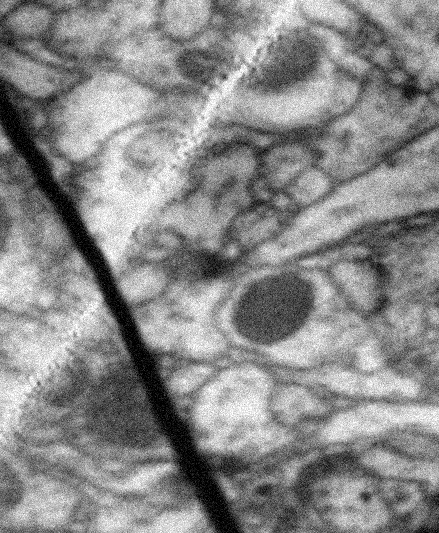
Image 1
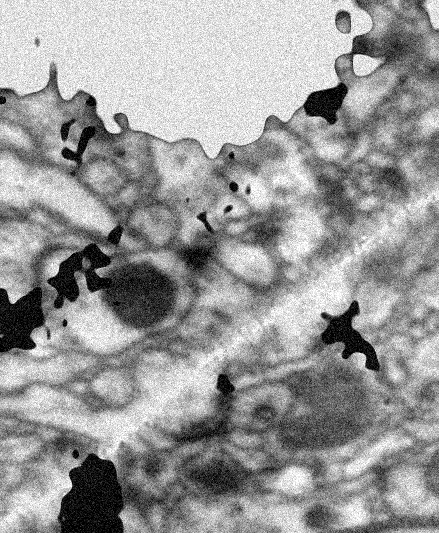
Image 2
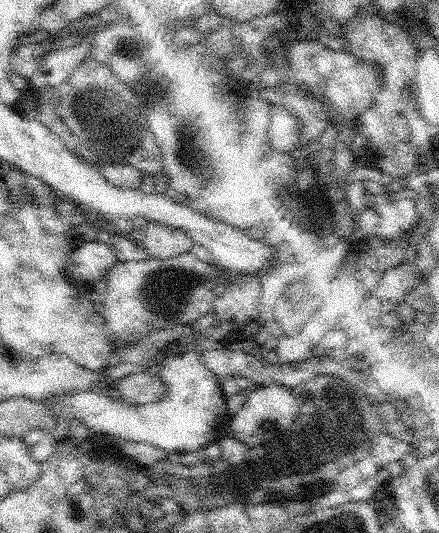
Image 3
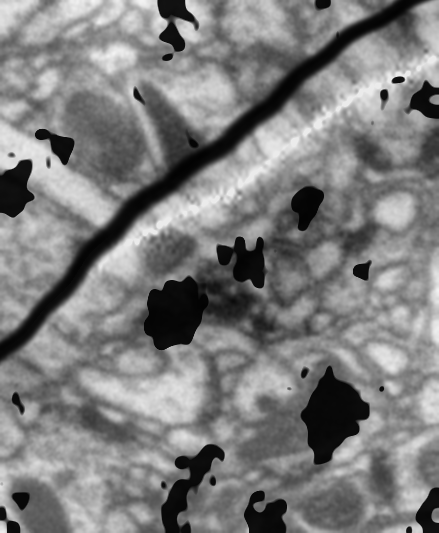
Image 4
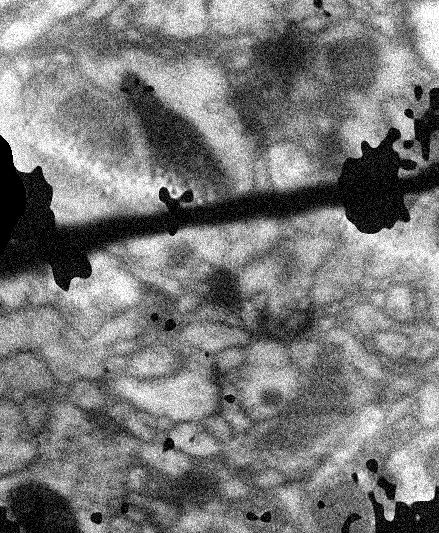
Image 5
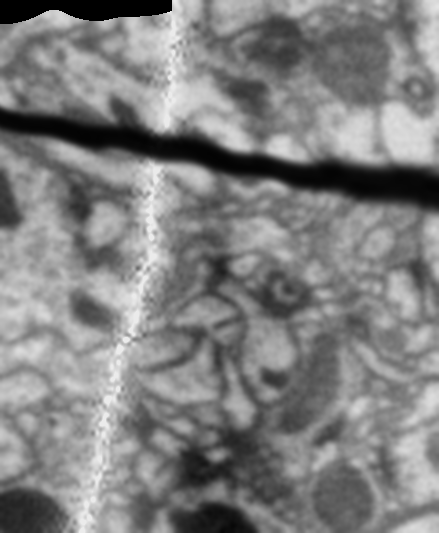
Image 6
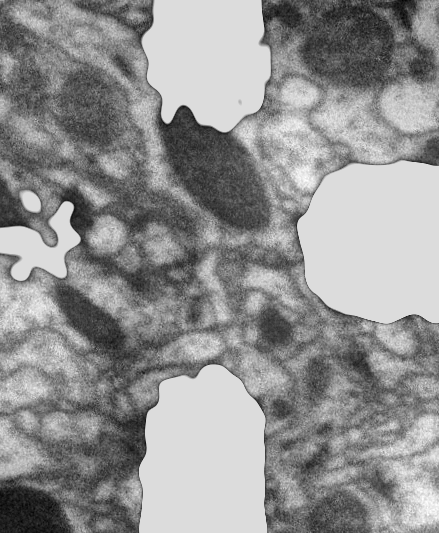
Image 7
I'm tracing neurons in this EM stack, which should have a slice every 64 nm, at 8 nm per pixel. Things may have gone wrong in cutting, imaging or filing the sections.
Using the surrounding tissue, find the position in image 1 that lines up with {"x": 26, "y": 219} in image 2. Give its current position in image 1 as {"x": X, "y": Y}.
{"x": 387, "y": 228}

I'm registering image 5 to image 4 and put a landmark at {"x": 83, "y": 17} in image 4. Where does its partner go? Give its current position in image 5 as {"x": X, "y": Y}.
{"x": 76, "y": 15}

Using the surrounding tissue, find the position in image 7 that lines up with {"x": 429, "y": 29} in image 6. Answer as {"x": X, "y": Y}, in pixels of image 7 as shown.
{"x": 430, "y": 16}

